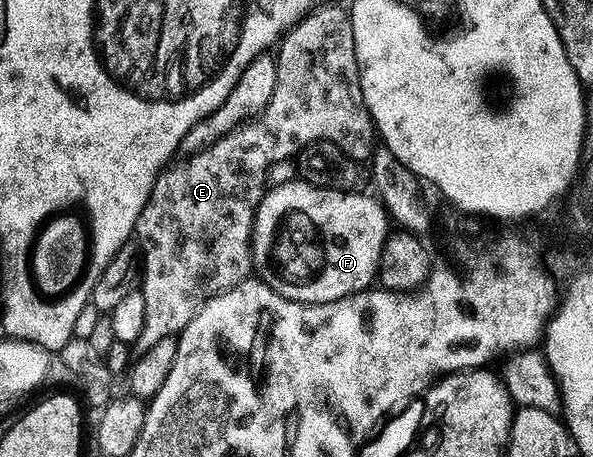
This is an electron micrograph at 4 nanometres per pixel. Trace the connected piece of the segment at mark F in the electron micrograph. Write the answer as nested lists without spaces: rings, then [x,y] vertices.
[[[294,177],[290,183],[279,183],[270,186],[261,204],[257,206],[257,212],[253,214],[253,236],[251,238],[251,267],[256,278],[268,285],[272,291],[277,291],[283,297],[287,297],[296,303],[330,303],[339,301],[348,295],[358,295],[360,291],[368,291],[374,286],[377,279],[377,265],[381,259],[382,245],[391,230],[391,220],[382,204],[372,194],[346,193],[335,189],[323,189],[310,183],[303,182],[299,177]]]

